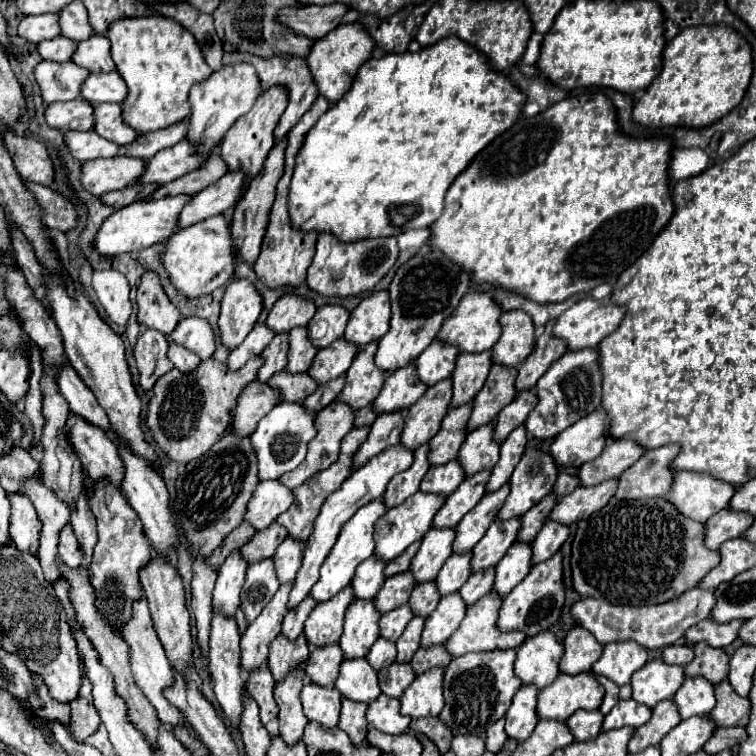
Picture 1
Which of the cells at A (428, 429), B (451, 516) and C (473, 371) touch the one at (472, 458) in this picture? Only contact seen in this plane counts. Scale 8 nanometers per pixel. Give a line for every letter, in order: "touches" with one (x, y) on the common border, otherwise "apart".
A: apart
B: touches (478, 471)
C: apart

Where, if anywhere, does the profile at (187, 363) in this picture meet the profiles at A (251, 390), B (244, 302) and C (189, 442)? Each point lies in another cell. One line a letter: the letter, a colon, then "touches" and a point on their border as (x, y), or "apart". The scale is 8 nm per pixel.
A: apart
B: apart
C: touches (188, 371)

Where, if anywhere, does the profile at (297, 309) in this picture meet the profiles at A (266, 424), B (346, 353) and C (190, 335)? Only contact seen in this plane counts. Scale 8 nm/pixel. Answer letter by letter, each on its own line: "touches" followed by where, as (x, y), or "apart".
A: apart
B: apart
C: apart

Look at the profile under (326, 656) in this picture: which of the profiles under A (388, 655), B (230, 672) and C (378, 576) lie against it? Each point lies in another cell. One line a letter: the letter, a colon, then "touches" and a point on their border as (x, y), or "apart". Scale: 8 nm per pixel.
A: apart
B: apart
C: apart

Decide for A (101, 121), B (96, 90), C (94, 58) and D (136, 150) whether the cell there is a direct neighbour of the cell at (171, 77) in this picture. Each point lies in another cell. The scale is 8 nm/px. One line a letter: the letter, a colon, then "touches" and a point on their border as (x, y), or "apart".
A: touches (126, 122)
B: touches (124, 82)
C: touches (109, 51)
D: touches (164, 128)

